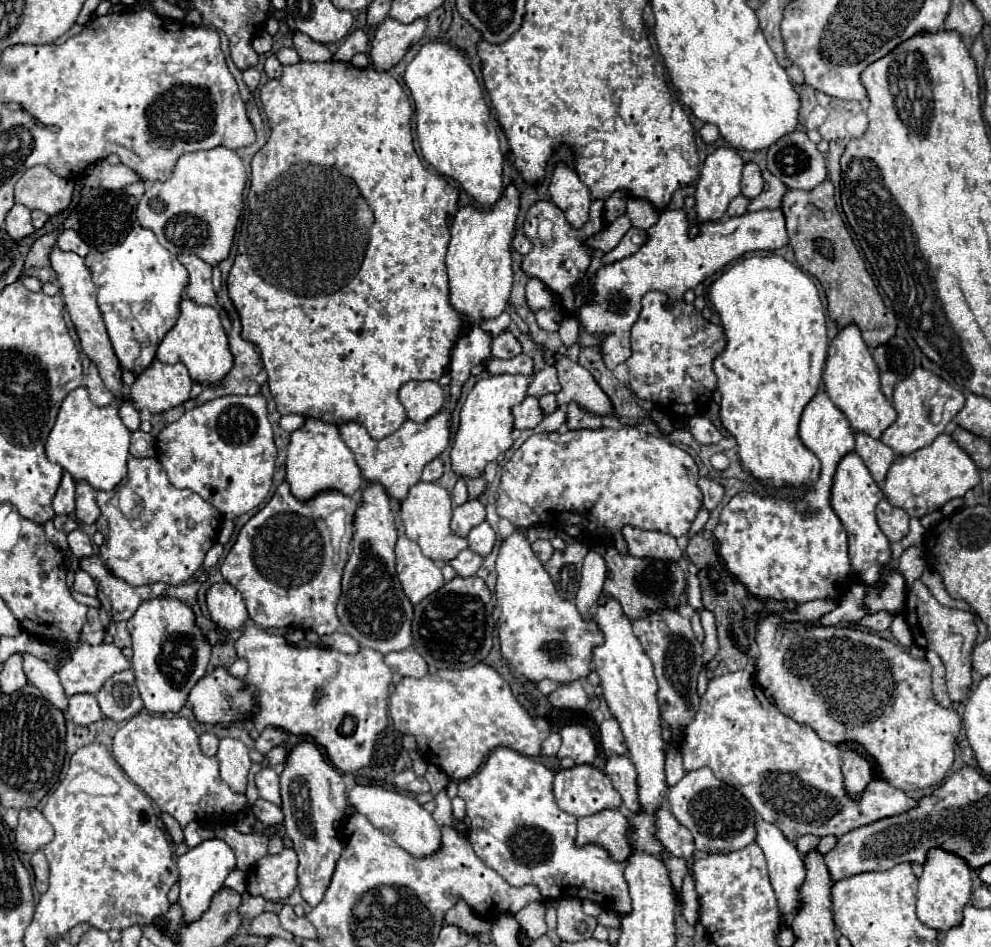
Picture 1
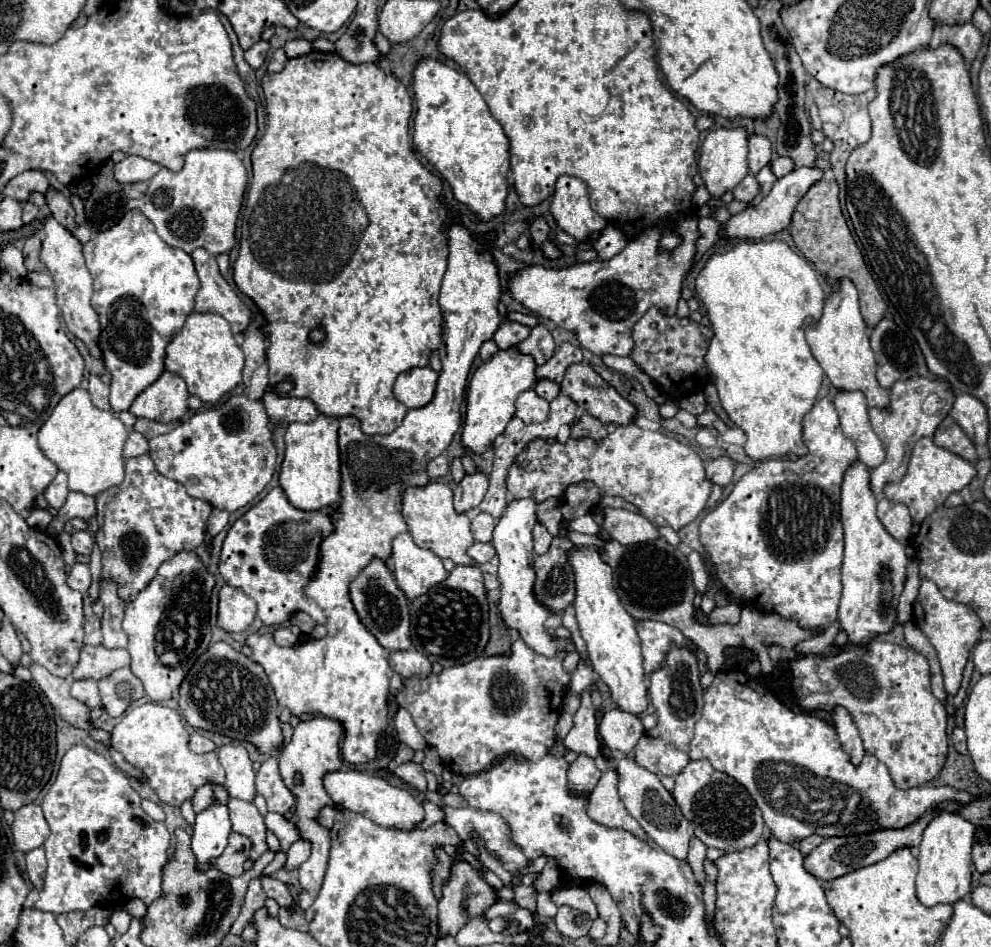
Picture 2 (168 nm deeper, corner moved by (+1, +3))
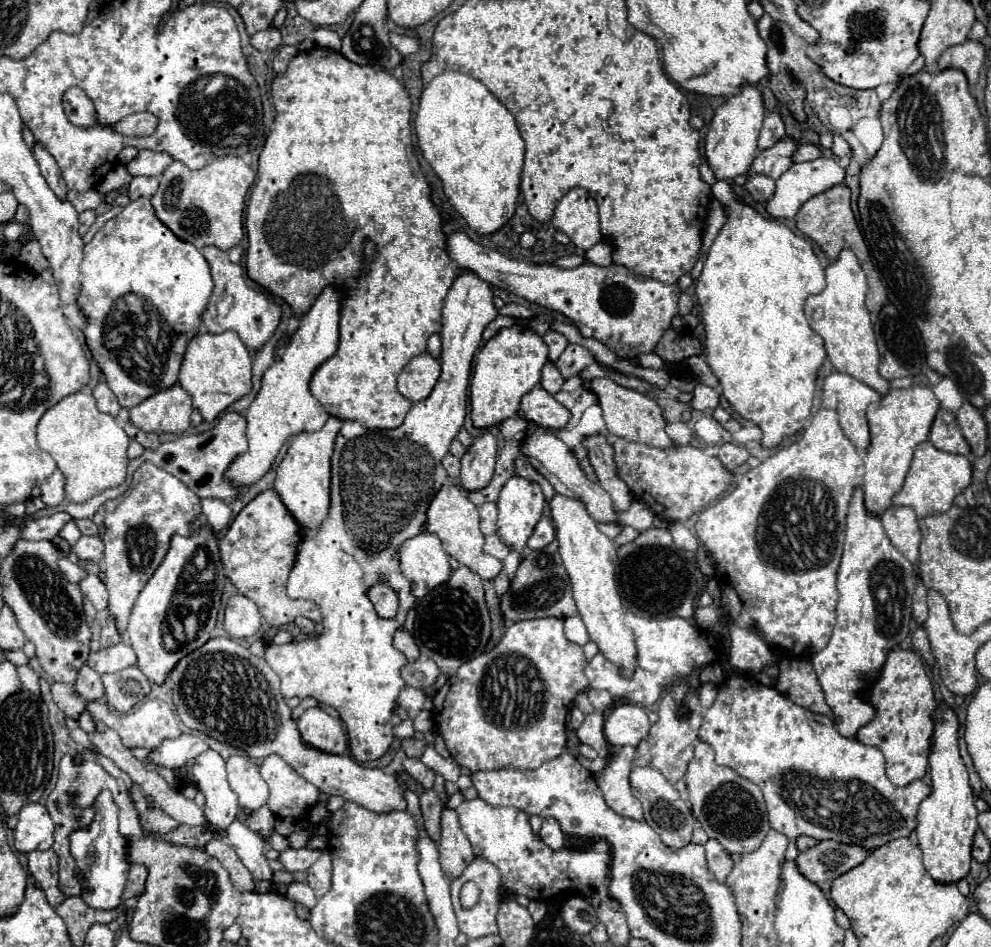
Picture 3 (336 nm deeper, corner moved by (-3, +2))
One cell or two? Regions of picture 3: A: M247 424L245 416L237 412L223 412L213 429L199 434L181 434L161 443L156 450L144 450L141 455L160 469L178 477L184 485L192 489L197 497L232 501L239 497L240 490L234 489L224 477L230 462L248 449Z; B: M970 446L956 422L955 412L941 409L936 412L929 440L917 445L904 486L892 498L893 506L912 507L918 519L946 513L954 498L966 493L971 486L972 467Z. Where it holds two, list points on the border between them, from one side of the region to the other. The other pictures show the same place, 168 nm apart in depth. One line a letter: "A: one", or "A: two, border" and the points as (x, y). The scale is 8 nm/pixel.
A: one
B: two, border (929, 439), (941, 450), (969, 457)

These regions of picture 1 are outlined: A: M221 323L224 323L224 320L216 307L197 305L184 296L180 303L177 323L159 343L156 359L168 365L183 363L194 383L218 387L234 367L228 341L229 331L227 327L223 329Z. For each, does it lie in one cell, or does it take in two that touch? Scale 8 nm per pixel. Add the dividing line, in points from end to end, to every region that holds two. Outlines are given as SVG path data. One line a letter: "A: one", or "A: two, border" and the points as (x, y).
A: one

